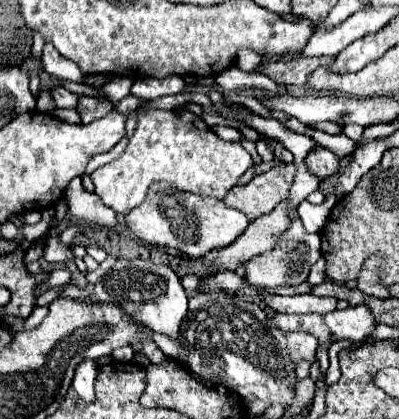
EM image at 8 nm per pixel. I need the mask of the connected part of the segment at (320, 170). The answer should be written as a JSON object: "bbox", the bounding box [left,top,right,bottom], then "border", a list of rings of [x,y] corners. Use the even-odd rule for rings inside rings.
{"bbox":[305,147,339,179],"border":[[[315,147],[313,151],[307,153],[305,165],[307,165],[307,169],[309,169],[311,175],[323,179],[327,175],[333,175],[339,169],[339,159],[329,149]]]}

